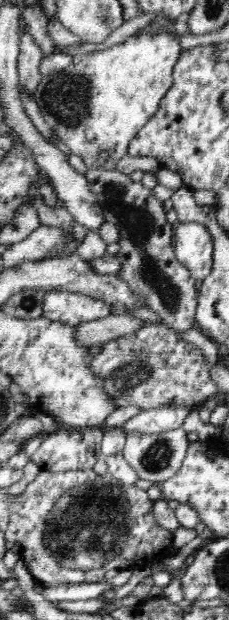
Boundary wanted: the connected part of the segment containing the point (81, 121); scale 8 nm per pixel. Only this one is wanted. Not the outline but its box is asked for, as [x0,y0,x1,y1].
[33,28,183,169]

